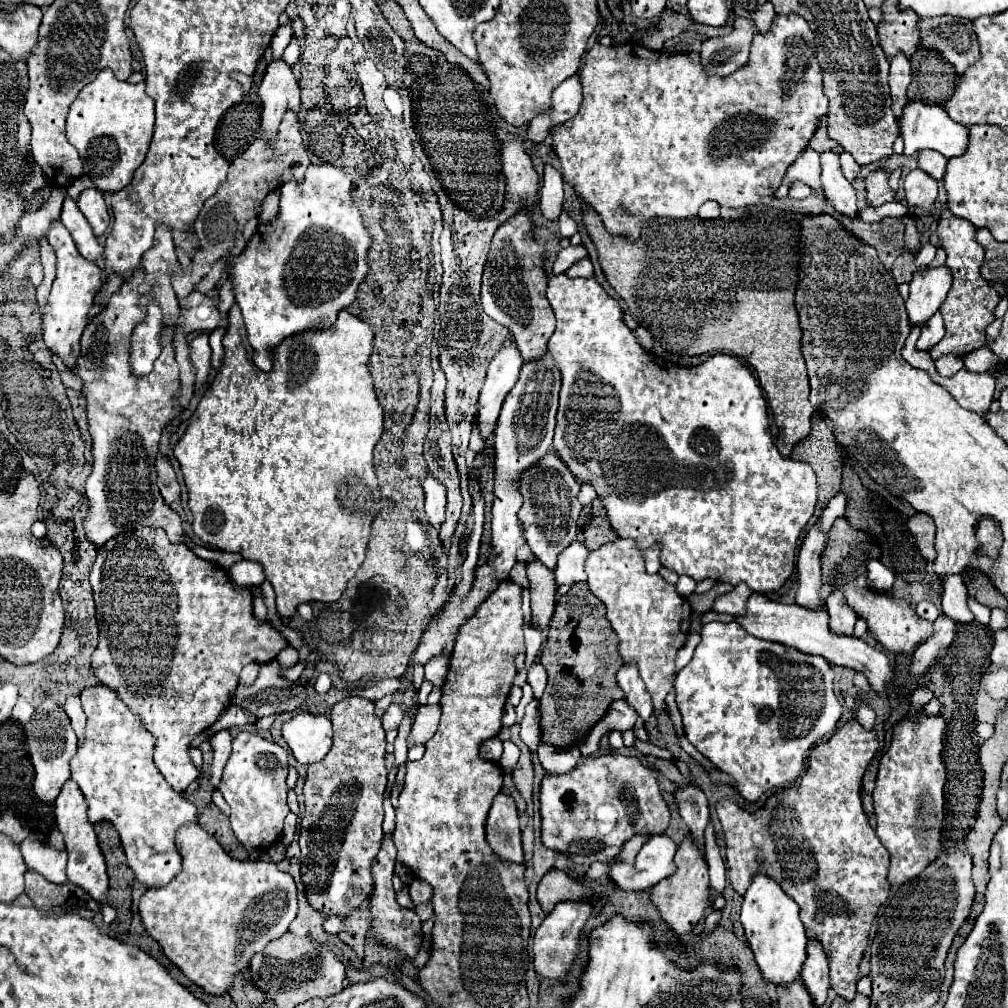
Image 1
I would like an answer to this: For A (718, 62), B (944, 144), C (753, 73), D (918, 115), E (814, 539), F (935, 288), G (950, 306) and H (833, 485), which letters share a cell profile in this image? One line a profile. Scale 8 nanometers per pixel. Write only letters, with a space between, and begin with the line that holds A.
A
B D
C
E
F
G
H

